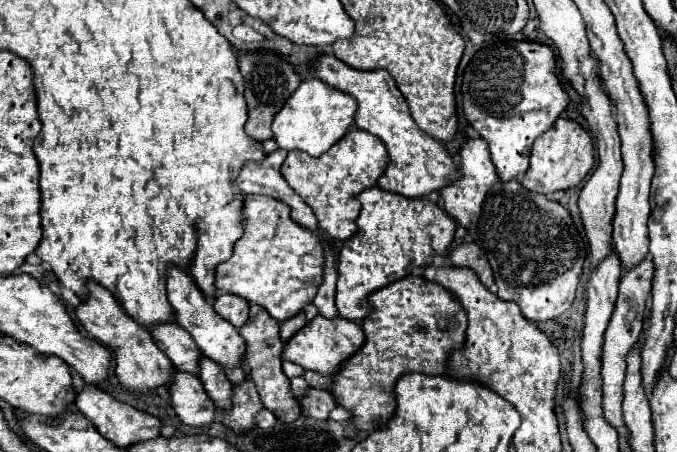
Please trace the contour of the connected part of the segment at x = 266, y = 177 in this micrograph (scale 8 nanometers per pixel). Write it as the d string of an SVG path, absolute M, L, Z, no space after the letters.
M276 150L272 154L266 156L266 160L260 166L244 166L244 170L240 172L238 178L238 188L244 194L266 194L272 198L278 198L282 202L286 202L292 208L292 220L306 226L308 230L318 232L318 222L316 216L312 214L312 210L304 204L304 200L288 186L288 182L284 180L280 166L286 160L284 150Z

